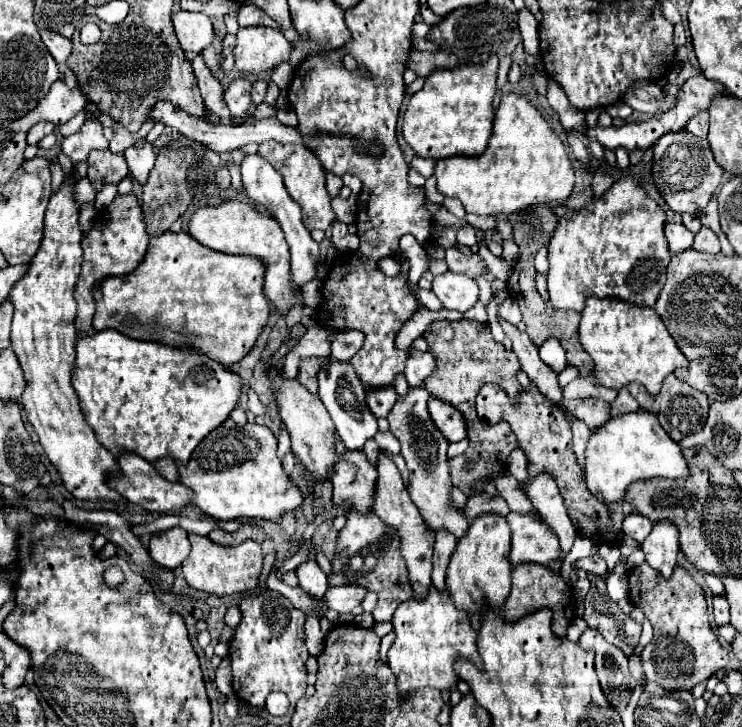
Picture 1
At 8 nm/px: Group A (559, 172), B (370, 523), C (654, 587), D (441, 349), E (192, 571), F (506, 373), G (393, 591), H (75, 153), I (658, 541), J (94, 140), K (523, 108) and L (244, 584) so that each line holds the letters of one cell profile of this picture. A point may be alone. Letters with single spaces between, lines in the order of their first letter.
A K
B G
C
D F
E L
H J
I

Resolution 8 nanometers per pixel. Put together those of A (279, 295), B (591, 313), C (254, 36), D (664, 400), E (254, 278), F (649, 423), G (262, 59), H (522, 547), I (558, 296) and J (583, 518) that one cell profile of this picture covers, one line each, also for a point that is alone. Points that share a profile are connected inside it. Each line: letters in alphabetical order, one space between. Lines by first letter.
A
B
C G
D
E
F
H
I
J

